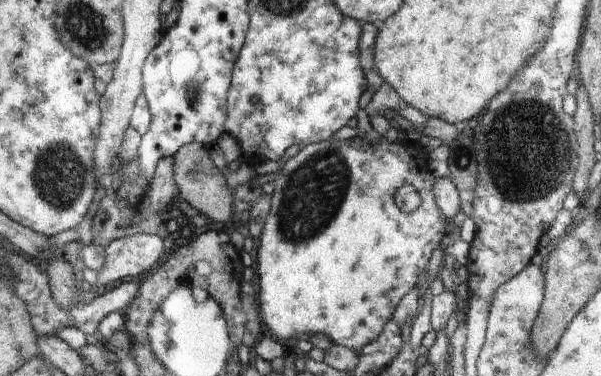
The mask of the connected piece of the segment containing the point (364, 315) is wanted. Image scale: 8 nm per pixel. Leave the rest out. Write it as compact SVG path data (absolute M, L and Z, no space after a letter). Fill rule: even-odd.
M355 136L350 140L329 138L319 143L303 145L297 155L280 167L279 174L274 179L276 186L271 198L271 211L269 211L259 237L259 249L253 253L254 264L259 275L260 295L257 297L257 302L260 308L260 320L265 322L273 339L282 343L285 339L297 339L297 336L303 333L310 335L325 333L337 345L344 345L355 351L365 348L369 343L375 341L387 327L401 298L415 287L419 273L425 271L433 249L443 239L445 221L439 213L439 207L432 192L436 178L427 162L429 152L422 147L419 141L407 140L404 136L396 142L389 142L385 137L379 137L376 142L365 142L363 138ZM405 184L412 185L421 196L420 207L411 213L399 211L394 202L395 191Z

